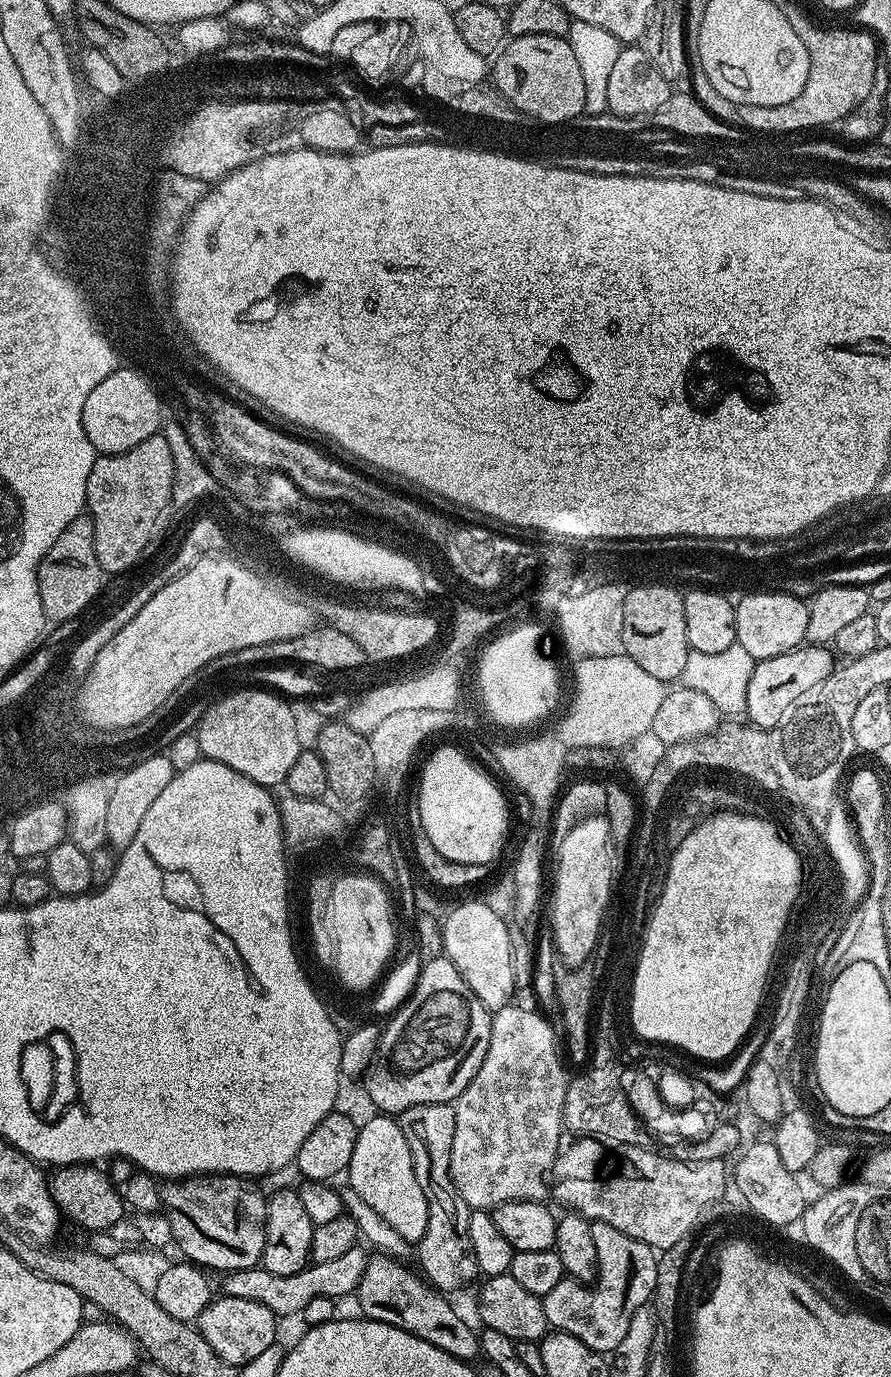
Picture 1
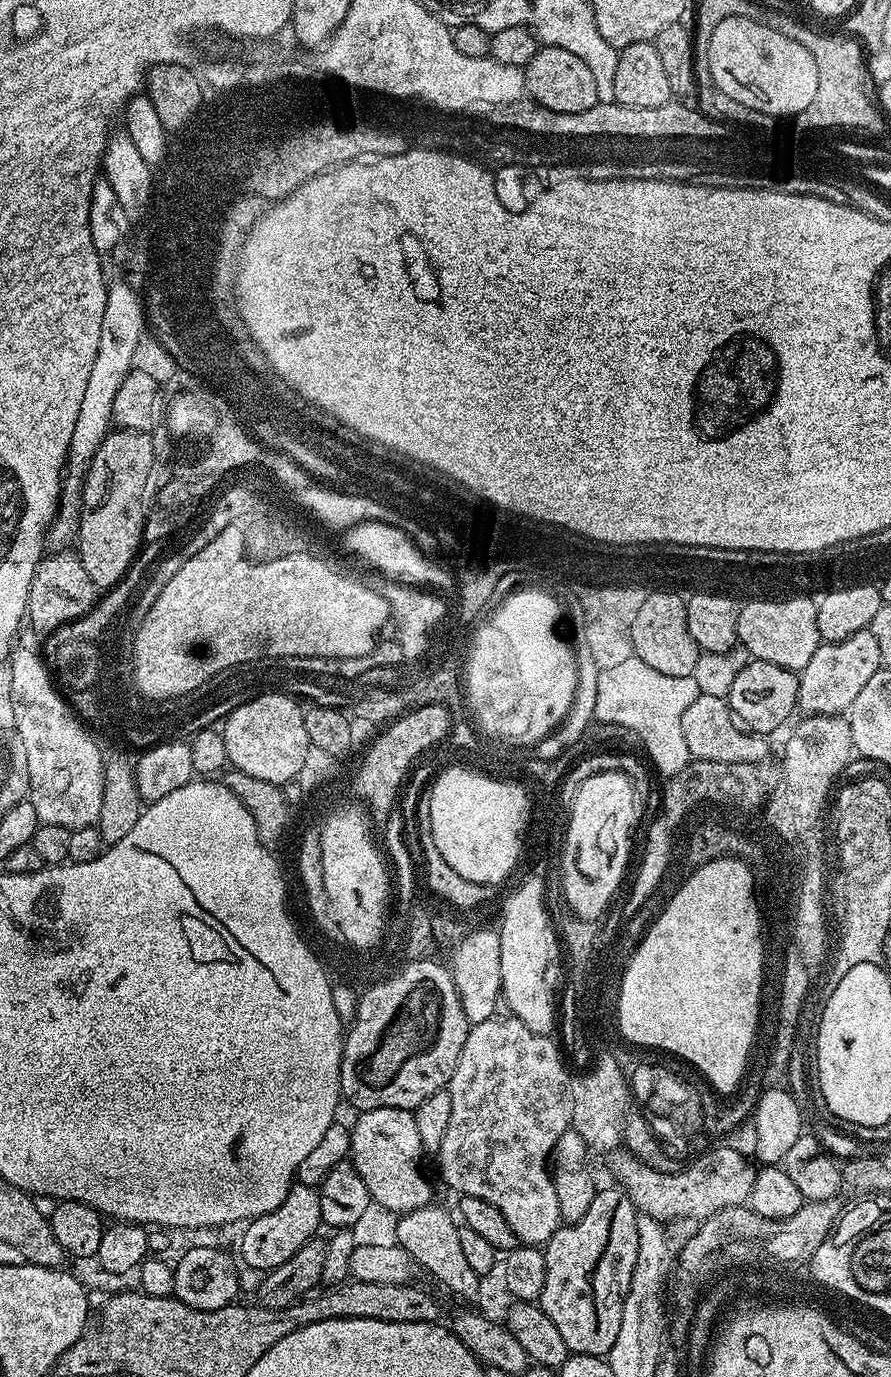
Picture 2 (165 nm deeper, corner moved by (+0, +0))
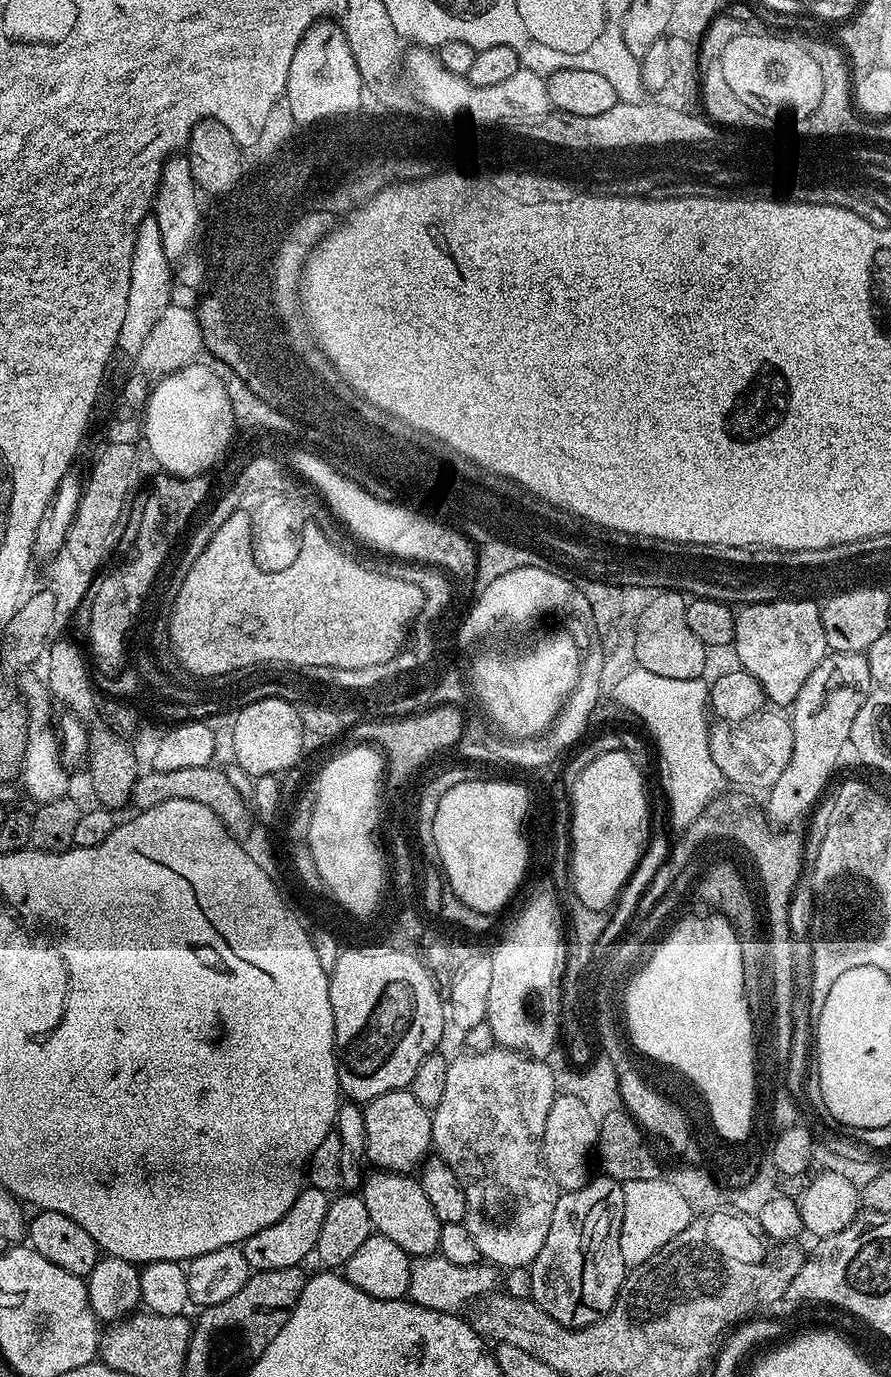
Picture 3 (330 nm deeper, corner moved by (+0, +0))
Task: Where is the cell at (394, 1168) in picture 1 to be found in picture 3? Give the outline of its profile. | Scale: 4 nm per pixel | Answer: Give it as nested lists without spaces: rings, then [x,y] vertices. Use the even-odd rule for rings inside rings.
[[[411,1090],[382,1094],[367,1101],[363,1110],[368,1160],[376,1163],[373,1165],[377,1169],[408,1174],[429,1155],[432,1148],[432,1112],[414,1098]]]

